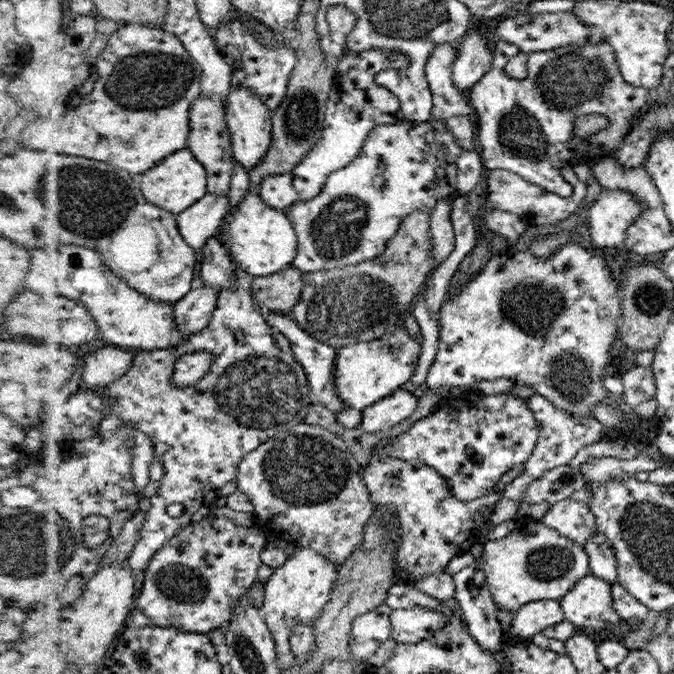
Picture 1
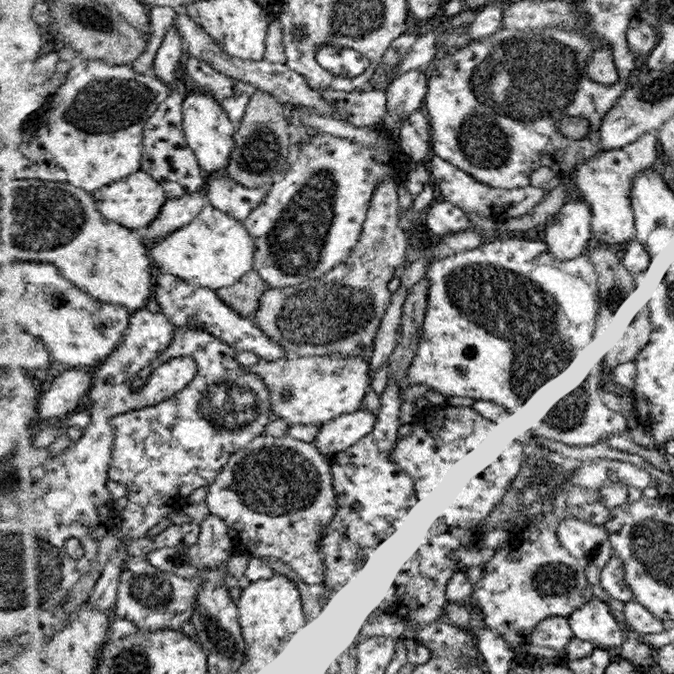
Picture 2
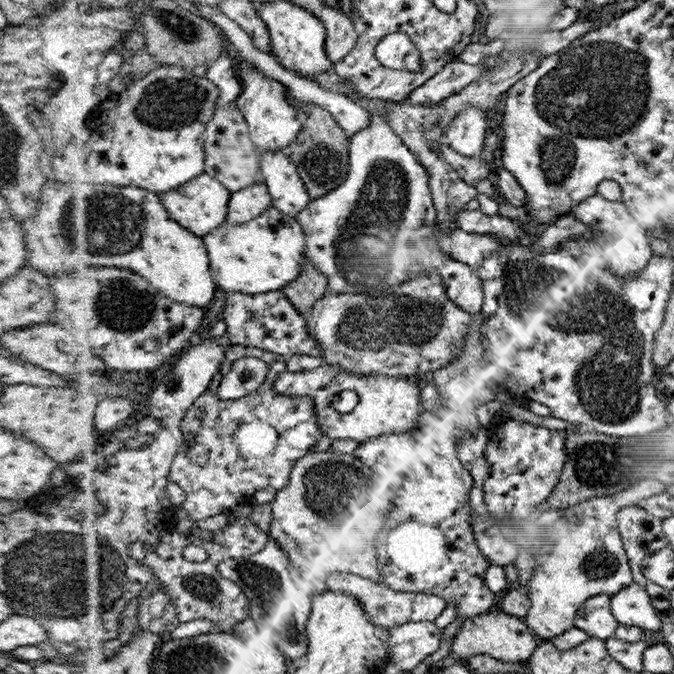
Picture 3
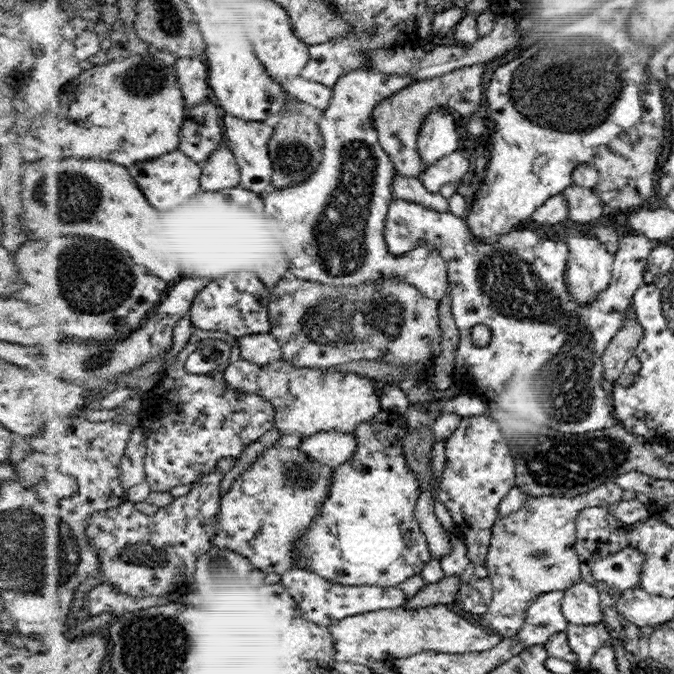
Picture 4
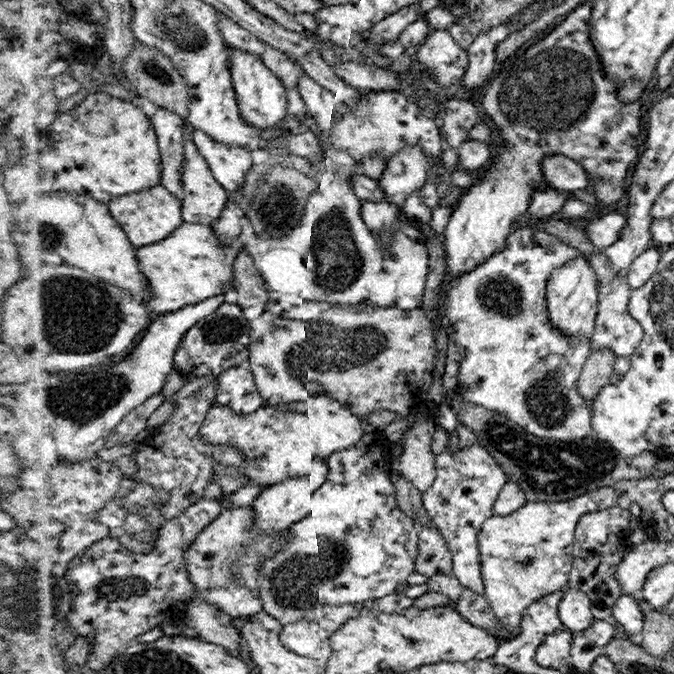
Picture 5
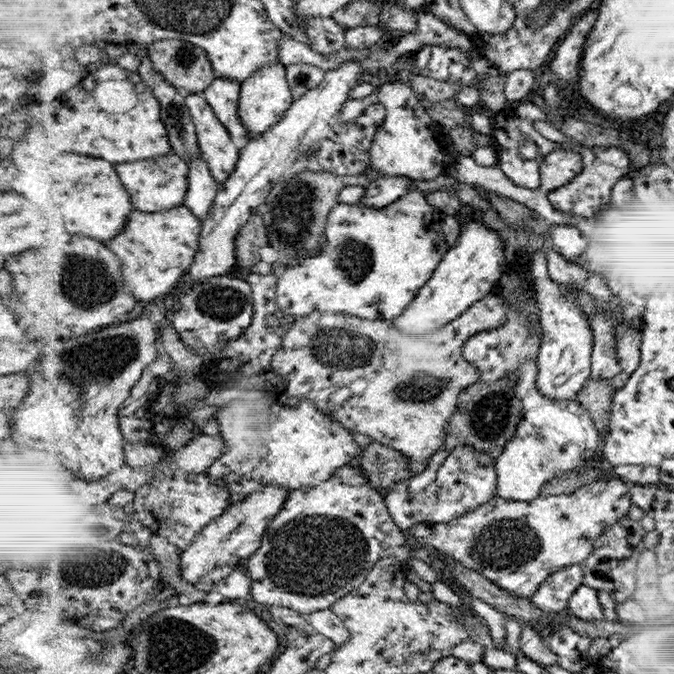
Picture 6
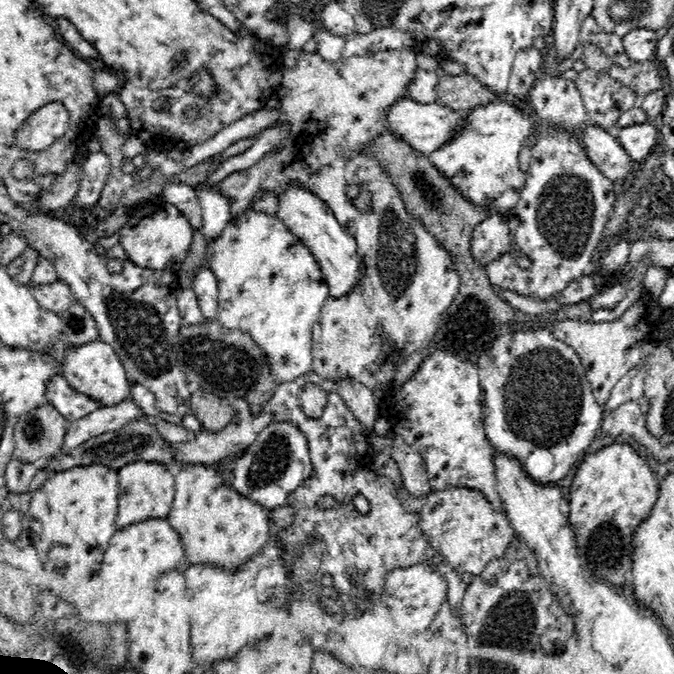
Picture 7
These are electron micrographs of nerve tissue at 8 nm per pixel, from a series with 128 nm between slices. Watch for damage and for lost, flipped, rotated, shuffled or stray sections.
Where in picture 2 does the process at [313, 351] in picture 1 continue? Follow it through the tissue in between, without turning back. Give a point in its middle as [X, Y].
[189, 306]

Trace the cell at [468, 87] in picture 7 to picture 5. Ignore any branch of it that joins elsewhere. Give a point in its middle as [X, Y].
[601, 364]

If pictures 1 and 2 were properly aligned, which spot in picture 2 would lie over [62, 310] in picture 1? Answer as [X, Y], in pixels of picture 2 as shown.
[22, 328]

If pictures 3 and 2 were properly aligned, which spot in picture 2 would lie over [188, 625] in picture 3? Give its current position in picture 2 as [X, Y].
[126, 618]

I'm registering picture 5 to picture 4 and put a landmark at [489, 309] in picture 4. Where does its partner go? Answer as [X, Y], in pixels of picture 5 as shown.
[477, 316]

